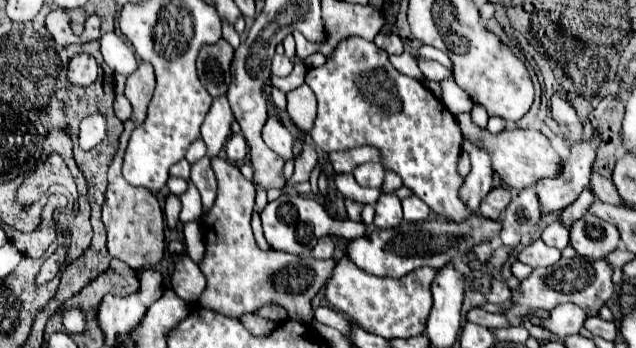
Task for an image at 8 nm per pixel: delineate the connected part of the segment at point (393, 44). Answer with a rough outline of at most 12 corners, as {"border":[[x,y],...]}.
{"border":[[394,33],[376,35],[374,43],[386,53],[404,51],[400,37]]}

